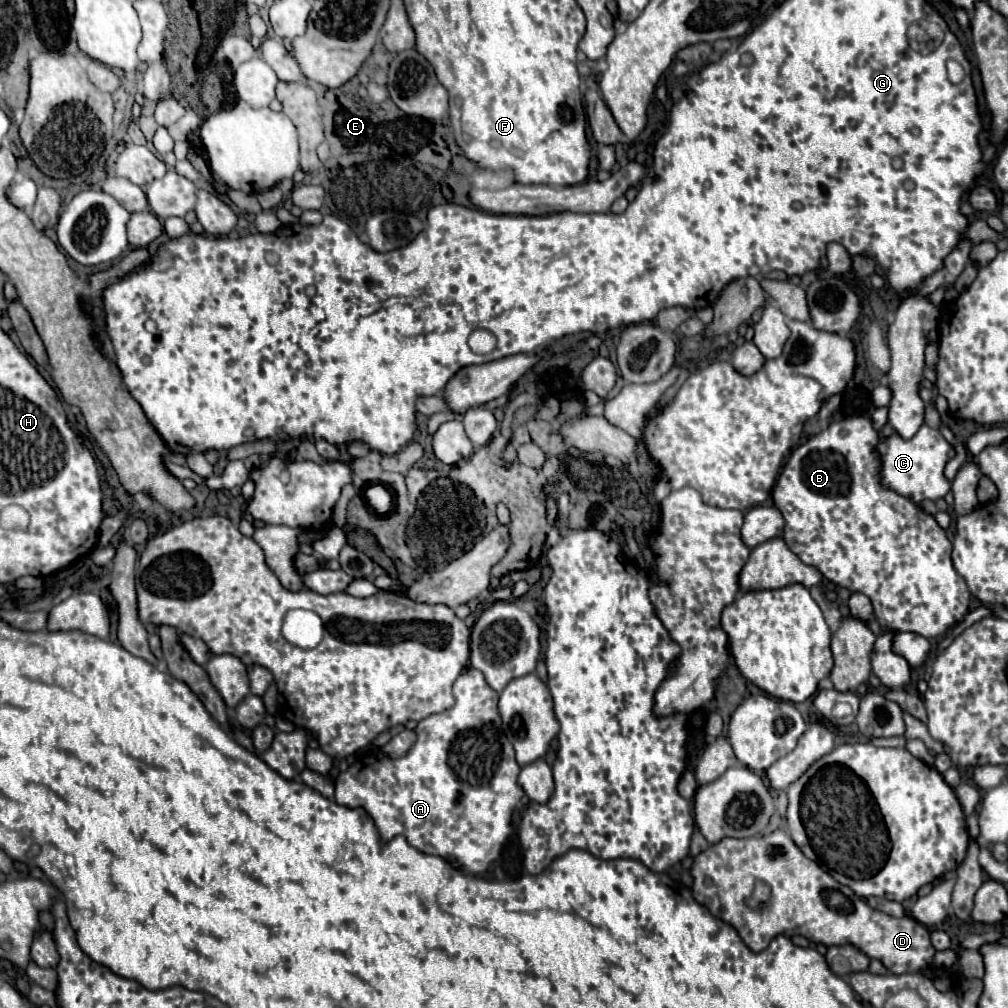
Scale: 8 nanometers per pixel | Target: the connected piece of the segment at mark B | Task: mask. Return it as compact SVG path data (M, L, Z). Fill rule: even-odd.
M848 417L830 423L826 431L814 435L790 455L772 491L774 505L786 521L784 539L806 565L818 567L826 579L850 591L868 595L882 627L918 633L928 639L938 637L966 617L970 591L966 581L954 569L950 557L952 543L944 529L932 515L924 513L920 505L882 485L878 443L880 435L870 419Z

